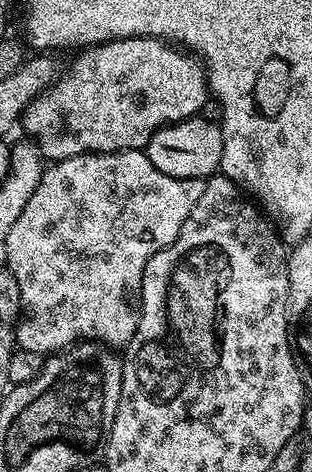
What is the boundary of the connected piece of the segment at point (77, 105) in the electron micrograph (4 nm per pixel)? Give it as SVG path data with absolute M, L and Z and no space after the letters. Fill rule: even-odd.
M124 37L118 41L107 41L104 45L94 45L78 52L78 56L73 61L73 66L69 70L62 72L57 80L30 103L21 114L19 122L20 128L25 128L30 138L35 142L38 149L41 150L42 158L50 162L62 161L75 155L84 153L118 153L124 149L144 150L145 144L159 131L164 125L174 125L177 121L185 121L189 117L196 117L201 112L203 103L211 96L209 91L209 79L205 76L204 64L194 54L186 51L159 37Z

